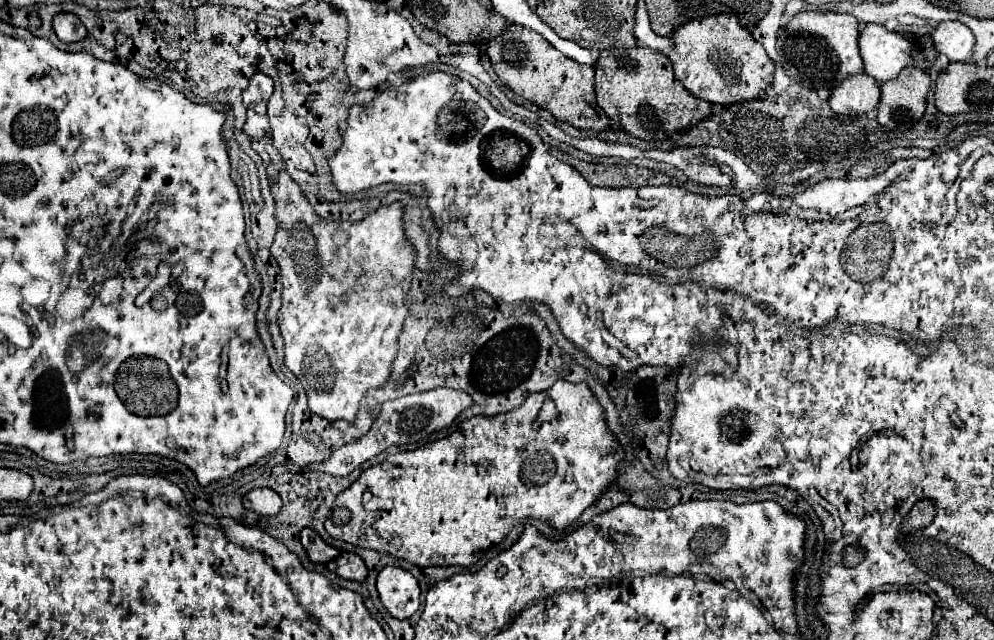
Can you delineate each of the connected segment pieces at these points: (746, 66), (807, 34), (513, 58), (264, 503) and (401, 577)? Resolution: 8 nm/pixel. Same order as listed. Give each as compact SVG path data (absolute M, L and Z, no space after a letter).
M710 15L694 19L674 31L674 49L668 55L674 75L698 99L718 105L758 99L774 81L774 61L746 31L736 15Z
M802 11L778 35L778 53L786 75L810 89L834 89L842 79L864 71L858 51L860 23L854 15Z
M510 25L506 33L488 43L486 53L492 61L494 73L506 87L510 87L516 95L528 99L530 103L546 109L558 121L566 121L576 129L592 131L604 131L610 127L610 119L596 103L594 67L580 65L564 57L536 31Z
M252 489L244 495L244 507L258 515L276 515L282 507L282 499L272 489Z
M386 565L376 577L376 589L392 617L408 619L418 611L420 587L410 571L396 565Z

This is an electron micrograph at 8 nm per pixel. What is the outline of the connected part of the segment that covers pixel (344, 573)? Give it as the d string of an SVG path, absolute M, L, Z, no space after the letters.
M342 553L336 559L332 559L326 567L332 573L340 575L342 579L350 579L350 581L364 581L368 575L364 561L356 553Z

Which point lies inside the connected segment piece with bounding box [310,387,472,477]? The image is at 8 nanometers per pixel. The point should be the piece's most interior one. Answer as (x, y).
(411, 418)

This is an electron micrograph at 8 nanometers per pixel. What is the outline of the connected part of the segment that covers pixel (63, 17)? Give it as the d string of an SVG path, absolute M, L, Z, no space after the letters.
M56 13L52 25L54 25L58 39L64 43L82 41L86 37L86 27L74 13Z

